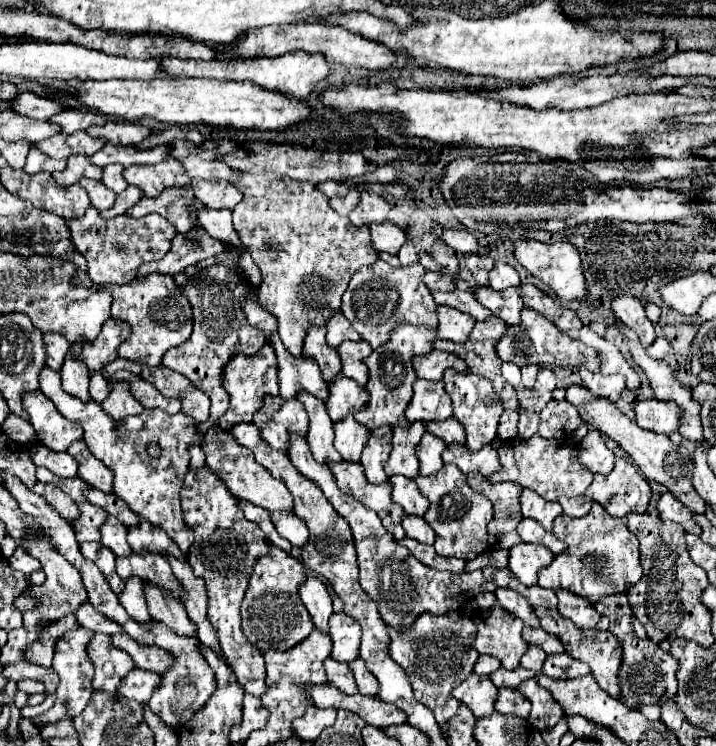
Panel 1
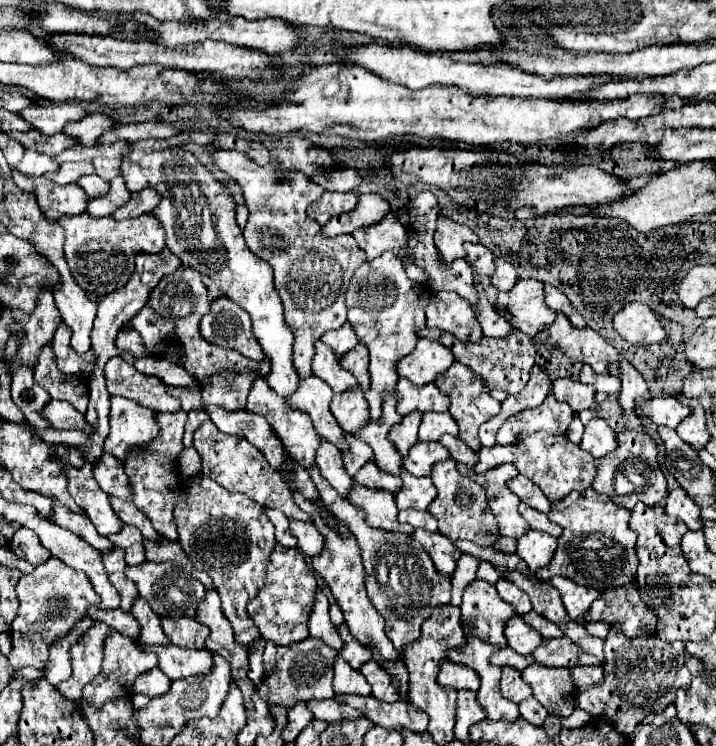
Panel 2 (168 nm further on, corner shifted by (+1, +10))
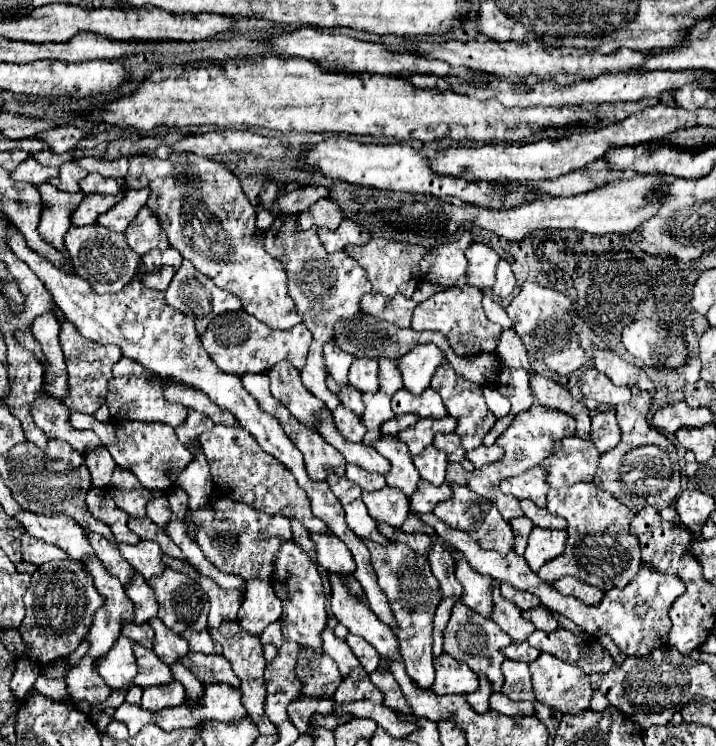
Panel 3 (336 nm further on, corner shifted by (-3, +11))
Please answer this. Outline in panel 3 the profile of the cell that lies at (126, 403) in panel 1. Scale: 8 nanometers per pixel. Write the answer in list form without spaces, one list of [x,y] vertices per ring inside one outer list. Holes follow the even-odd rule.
[[[120,420],[114,424],[118,444],[110,446],[114,462],[126,470],[132,470],[140,484],[146,488],[170,488],[176,482],[180,470],[192,460],[192,454],[176,438],[174,428],[164,422],[138,422],[138,420]]]

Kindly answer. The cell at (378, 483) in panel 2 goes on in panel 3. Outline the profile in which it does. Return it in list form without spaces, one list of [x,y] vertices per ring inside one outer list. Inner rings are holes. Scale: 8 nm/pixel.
[[[384,486],[376,492],[362,492],[362,498],[374,520],[386,522],[394,528],[400,528],[410,512],[408,496],[400,488]]]

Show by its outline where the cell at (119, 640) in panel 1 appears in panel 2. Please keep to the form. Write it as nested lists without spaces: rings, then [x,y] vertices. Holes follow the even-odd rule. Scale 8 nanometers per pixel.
[[[140,645],[146,651],[158,653],[158,667],[172,679],[186,679],[194,675],[208,675],[212,673],[212,653],[208,649],[204,651],[192,651],[182,649],[178,645]]]

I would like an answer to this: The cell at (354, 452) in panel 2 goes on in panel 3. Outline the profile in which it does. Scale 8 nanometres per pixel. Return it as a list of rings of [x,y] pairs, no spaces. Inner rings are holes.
[[[346,464],[346,476],[356,482],[362,490],[376,490],[376,488],[382,488],[386,486],[386,480],[384,476],[376,474],[376,472],[368,472],[356,464]]]

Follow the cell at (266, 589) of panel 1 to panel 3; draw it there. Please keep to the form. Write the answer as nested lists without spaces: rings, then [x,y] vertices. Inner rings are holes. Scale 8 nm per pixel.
[[[286,540],[278,550],[274,576],[270,584],[274,588],[274,594],[282,600],[284,608],[284,614],[280,618],[282,636],[306,648],[312,648],[314,652],[322,652],[320,632],[326,626],[326,598],[324,598],[324,584],[314,560],[304,550],[300,550],[292,540]]]

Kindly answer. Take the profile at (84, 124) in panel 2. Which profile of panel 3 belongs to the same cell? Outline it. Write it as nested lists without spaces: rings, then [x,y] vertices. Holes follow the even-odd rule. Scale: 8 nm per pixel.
[[[66,124],[66,126],[46,130],[46,132],[38,134],[38,138],[48,142],[54,152],[70,152],[70,150],[76,148],[76,144],[82,138],[86,138],[86,130],[82,130],[78,126],[72,126],[72,124]]]

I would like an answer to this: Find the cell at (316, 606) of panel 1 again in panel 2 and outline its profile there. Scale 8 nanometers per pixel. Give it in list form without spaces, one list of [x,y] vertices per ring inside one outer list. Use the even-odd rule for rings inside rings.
[[[322,589],[316,591],[314,611],[310,615],[308,629],[310,629],[310,637],[324,641],[328,647],[332,647],[336,651],[340,651],[344,647],[344,643],[342,643],[336,627],[330,621],[330,615],[328,615],[328,599],[326,599],[326,595],[324,595]]]

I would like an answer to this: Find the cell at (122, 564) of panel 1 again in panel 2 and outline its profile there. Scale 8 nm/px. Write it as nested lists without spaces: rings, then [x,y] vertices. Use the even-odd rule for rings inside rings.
[[[144,561],[138,567],[126,567],[126,577],[132,579],[138,585],[138,593],[142,599],[148,601],[152,611],[158,617],[170,617],[170,619],[180,619],[180,617],[196,617],[200,601],[204,601],[204,585],[196,579],[192,579],[180,565],[166,561],[166,563],[150,563]]]

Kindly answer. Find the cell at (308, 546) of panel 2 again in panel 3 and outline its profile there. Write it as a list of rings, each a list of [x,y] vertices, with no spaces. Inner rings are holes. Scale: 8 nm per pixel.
[[[310,534],[310,540],[316,544],[316,562],[328,572],[348,572],[352,574],[356,564],[352,560],[352,554],[332,534]]]

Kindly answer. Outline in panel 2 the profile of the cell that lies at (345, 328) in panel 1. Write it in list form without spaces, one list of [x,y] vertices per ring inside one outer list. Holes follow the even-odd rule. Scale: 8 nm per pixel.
[[[344,323],[342,329],[324,333],[324,335],[320,337],[320,341],[326,343],[326,345],[334,351],[334,355],[336,355],[338,359],[342,359],[344,353],[348,353],[350,349],[354,349],[354,347],[358,345],[358,337],[356,337],[356,333],[350,329],[348,323]]]

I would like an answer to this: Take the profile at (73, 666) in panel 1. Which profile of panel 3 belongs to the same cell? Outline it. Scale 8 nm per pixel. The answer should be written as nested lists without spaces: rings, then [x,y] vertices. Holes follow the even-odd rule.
[[[118,636],[106,656],[96,660],[96,672],[110,688],[128,688],[136,676],[136,660],[132,656],[132,642]]]

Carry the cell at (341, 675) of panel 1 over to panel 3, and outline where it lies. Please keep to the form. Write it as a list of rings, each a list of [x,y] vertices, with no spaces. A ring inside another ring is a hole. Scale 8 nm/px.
[[[352,668],[352,672],[342,680],[340,688],[334,694],[336,704],[346,704],[354,700],[372,700],[372,702],[382,702],[382,692],[370,682],[368,674],[364,668]]]

